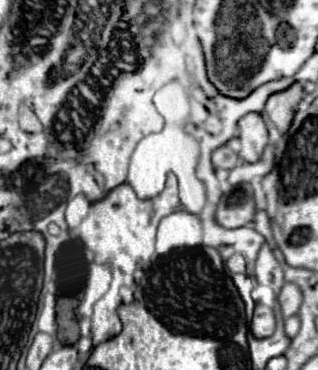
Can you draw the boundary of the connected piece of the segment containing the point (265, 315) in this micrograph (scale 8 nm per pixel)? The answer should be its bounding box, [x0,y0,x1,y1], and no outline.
[251,305,275,339]

